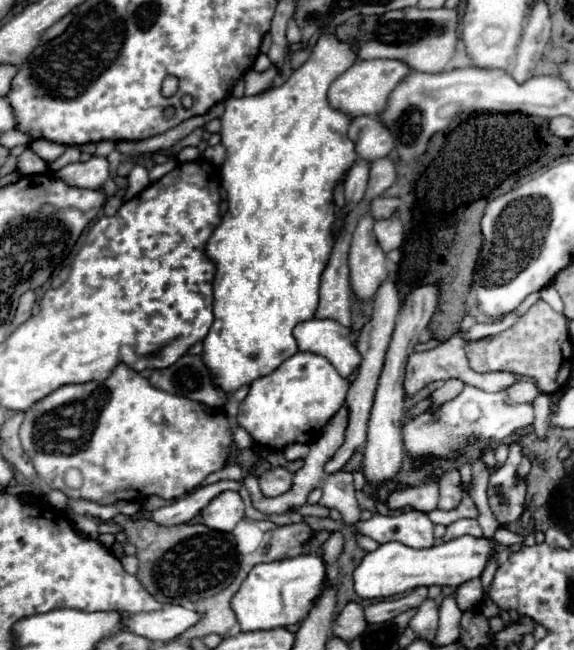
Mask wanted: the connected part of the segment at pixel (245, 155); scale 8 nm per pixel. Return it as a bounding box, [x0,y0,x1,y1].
[202,34,356,394]

